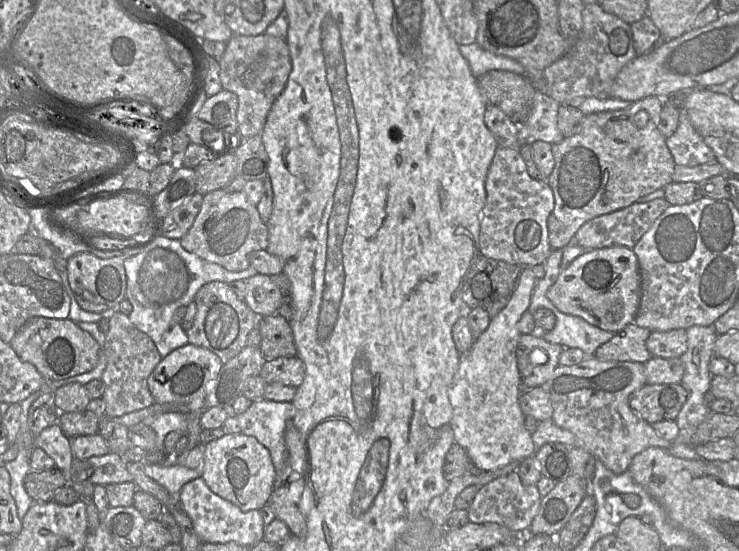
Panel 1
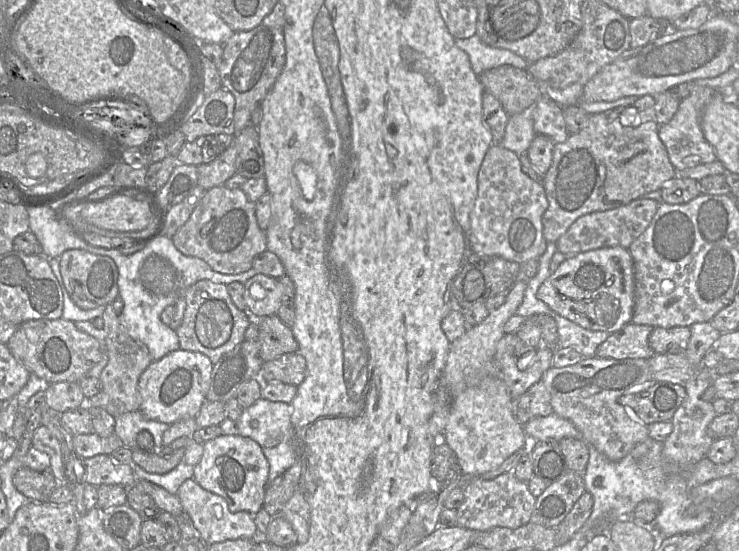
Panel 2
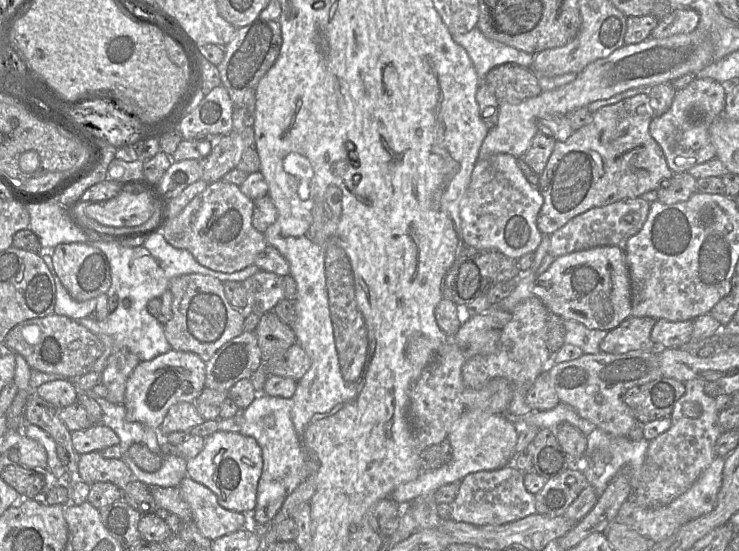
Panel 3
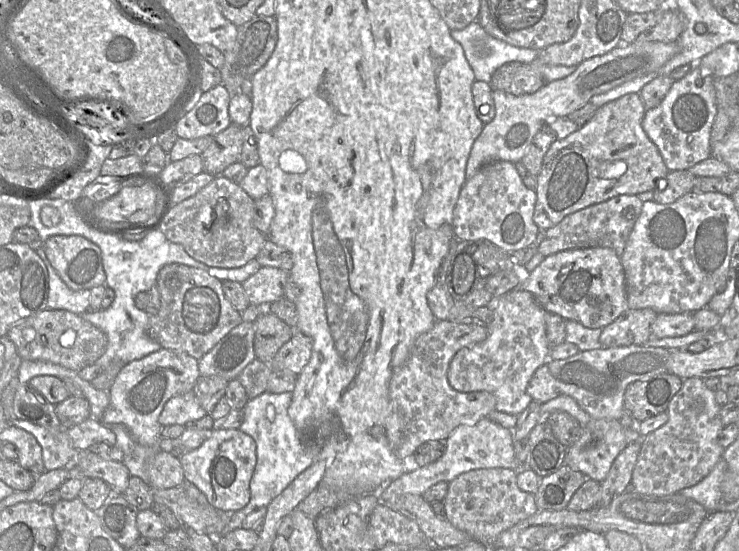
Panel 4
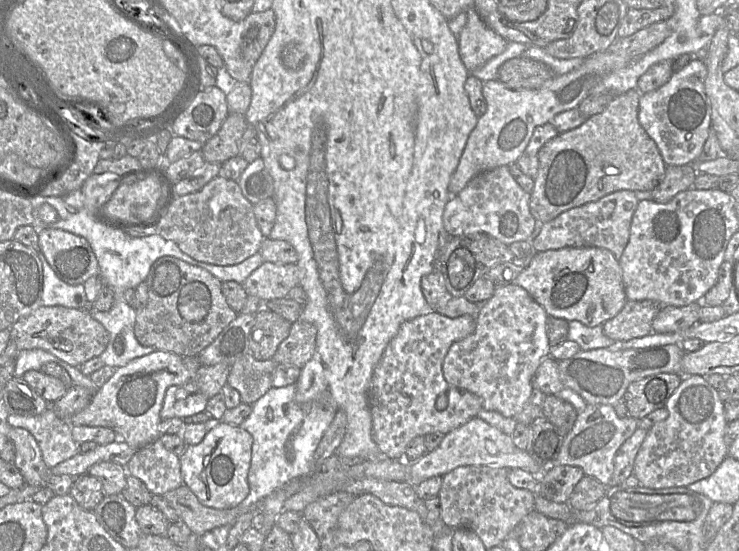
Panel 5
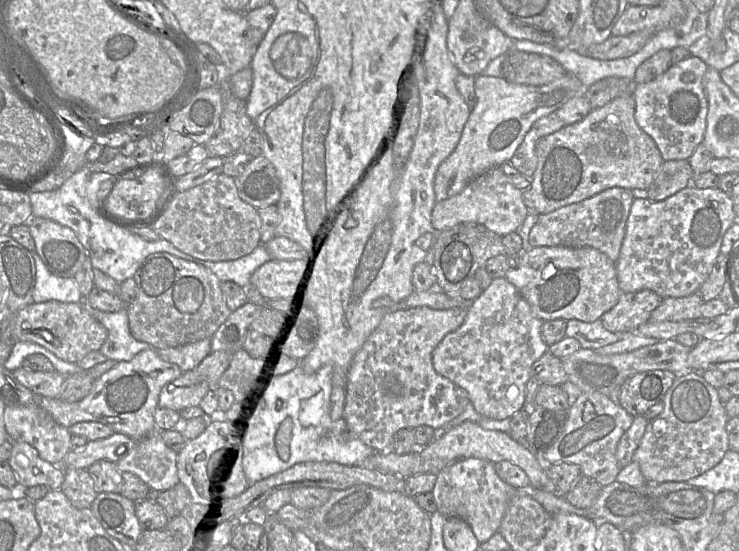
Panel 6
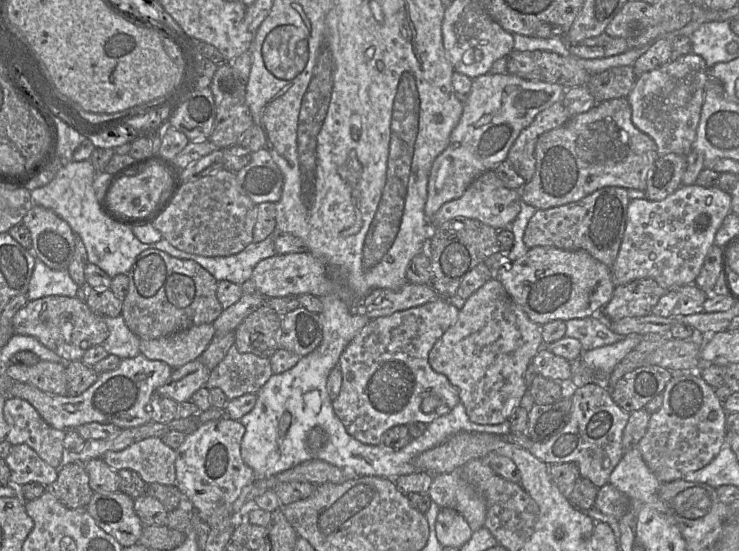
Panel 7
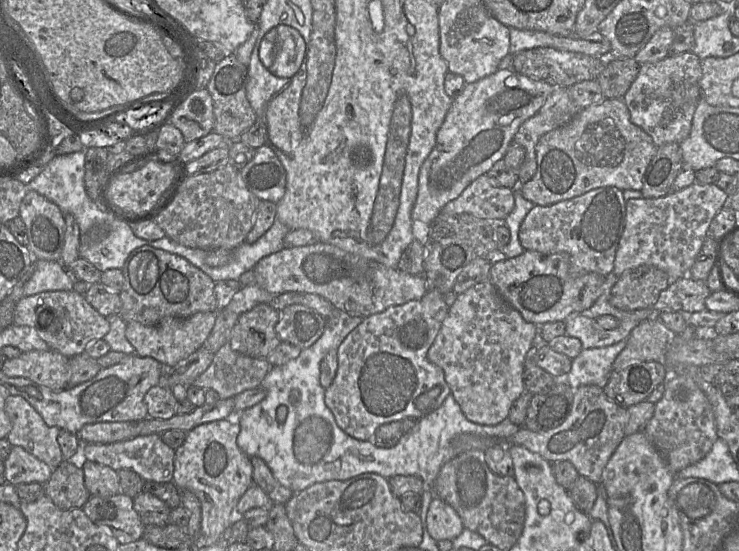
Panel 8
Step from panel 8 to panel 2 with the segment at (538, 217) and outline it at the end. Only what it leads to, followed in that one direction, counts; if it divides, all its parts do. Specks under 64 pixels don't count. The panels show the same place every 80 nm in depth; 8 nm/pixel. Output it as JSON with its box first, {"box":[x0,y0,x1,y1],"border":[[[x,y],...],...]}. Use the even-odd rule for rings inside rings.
{"box":[556,198,659,256],"border":[[[638,198],[632,202],[606,211],[585,214],[577,218],[568,230],[556,241],[557,251],[565,256],[603,247],[623,247],[628,249],[650,225],[659,202],[652,199]]]}

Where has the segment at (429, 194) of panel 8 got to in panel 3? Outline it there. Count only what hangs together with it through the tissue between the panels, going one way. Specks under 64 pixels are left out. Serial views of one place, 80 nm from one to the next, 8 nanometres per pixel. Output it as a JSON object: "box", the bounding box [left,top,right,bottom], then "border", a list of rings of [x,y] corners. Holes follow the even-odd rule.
{"box":[479,31,713,160],"border":[[[692,31],[690,33],[683,33],[683,34],[676,34],[670,37],[666,37],[666,38],[661,38],[661,39],[657,39],[657,38],[648,38],[647,40],[644,40],[640,43],[637,44],[631,44],[631,45],[623,45],[621,48],[615,50],[611,55],[609,55],[607,58],[602,58],[602,59],[598,59],[592,63],[590,63],[582,72],[580,72],[579,74],[577,74],[577,77],[574,81],[570,82],[569,84],[554,89],[554,90],[549,90],[549,91],[543,91],[541,92],[538,96],[532,97],[532,98],[528,98],[524,101],[521,101],[520,103],[517,104],[511,104],[511,103],[507,103],[507,102],[501,102],[499,104],[499,112],[498,112],[498,120],[497,123],[494,127],[490,128],[481,147],[479,150],[479,160],[481,158],[487,158],[493,154],[497,154],[497,153],[505,153],[505,154],[510,154],[516,158],[521,158],[526,151],[528,150],[528,148],[530,147],[531,141],[534,138],[534,136],[538,133],[539,131],[539,121],[545,117],[548,117],[550,115],[554,115],[554,114],[564,114],[567,115],[568,113],[582,108],[582,107],[586,107],[587,105],[589,105],[590,103],[597,101],[597,100],[604,100],[604,99],[609,99],[617,94],[620,94],[622,92],[625,92],[627,90],[633,89],[633,88],[638,88],[638,87],[651,87],[657,84],[661,84],[661,83],[671,83],[672,81],[676,80],[677,78],[680,78],[686,74],[696,74],[697,72],[701,71],[702,69],[704,69],[708,64],[710,64],[713,61],[713,44],[709,38],[709,36],[707,34],[702,34],[700,32],[697,31]]]}

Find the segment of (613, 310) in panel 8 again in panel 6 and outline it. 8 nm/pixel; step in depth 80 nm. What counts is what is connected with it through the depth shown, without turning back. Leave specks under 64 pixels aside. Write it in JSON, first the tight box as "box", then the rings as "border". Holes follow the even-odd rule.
{"box":[566,319,622,350],"border":[[[570,319],[567,320],[566,336],[577,339],[583,349],[596,350],[618,341],[622,334],[608,331],[601,319],[594,322]]]}

